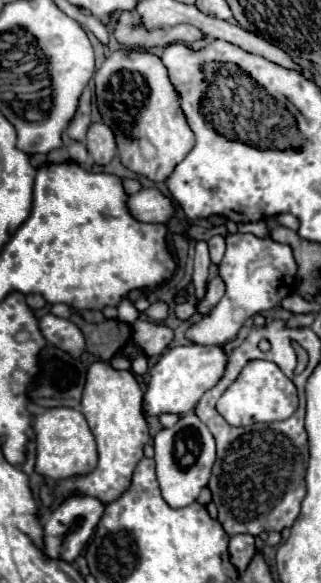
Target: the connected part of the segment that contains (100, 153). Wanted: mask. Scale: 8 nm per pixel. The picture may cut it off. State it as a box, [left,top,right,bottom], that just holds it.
[86,123,116,165]

